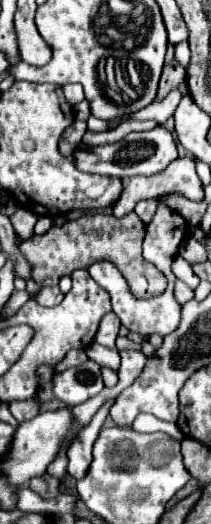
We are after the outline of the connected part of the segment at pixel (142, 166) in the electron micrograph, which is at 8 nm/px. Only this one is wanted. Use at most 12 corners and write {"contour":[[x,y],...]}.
{"contour":[[164,125],[74,151],[76,167],[118,179],[156,175],[178,157]]}

